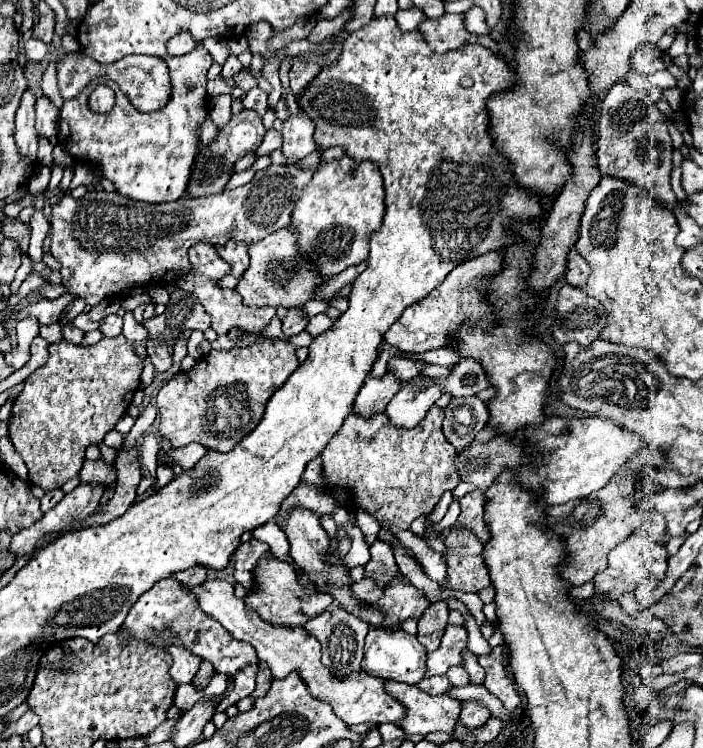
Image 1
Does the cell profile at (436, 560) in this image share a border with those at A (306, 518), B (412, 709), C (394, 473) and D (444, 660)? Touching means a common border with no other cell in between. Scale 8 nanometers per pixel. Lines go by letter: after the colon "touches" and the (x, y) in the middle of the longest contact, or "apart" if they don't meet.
A: apart
B: apart
C: touches (394, 525)
D: apart

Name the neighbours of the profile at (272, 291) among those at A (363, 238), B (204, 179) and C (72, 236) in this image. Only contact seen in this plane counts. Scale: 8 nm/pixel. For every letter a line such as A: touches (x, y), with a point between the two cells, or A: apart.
A: touches (306, 255)
B: apart
C: touches (249, 305)

